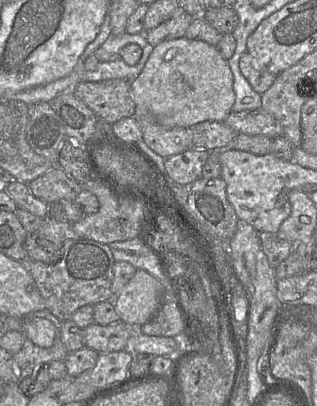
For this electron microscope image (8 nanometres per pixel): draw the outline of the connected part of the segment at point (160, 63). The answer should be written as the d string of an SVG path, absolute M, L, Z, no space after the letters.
M186 37L155 46L140 74L130 81L135 113L151 115L165 127L190 128L204 121L225 122L235 102L233 76L216 46Z

